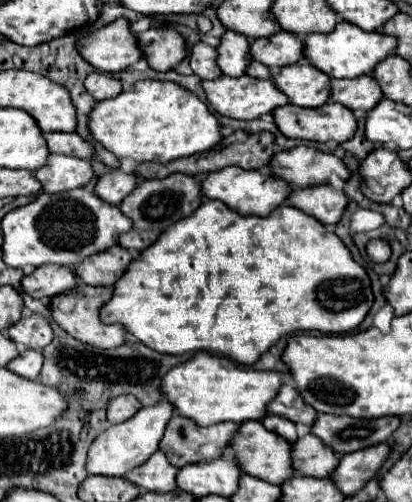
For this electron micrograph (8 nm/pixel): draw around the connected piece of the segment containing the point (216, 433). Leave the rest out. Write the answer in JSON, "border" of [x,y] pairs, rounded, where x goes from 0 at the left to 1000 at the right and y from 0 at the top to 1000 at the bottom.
{"border":[[[422,827],[393,871],[388,898],[417,926],[447,930],[461,922],[500,918],[500,906],[490,906],[490,890],[505,882],[529,886],[529,898],[544,902],[558,890],[558,878],[573,867],[573,859],[578,859],[573,843],[485,851],[476,847],[476,839],[456,831]]]}

